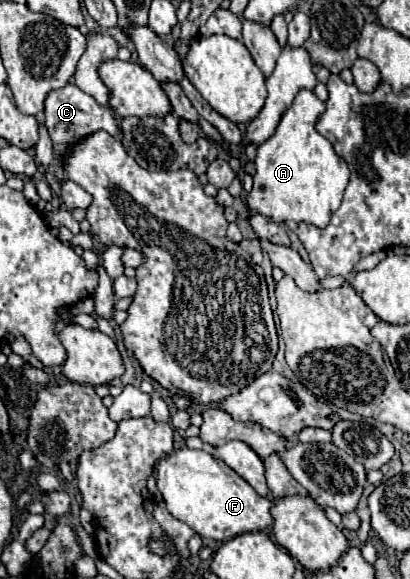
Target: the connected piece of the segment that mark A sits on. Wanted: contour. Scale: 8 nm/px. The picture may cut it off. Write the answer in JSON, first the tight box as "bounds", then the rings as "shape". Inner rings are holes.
{"bounds":[246,90,350,228],"shape":[[[300,90],[292,106],[282,116],[276,132],[258,148],[254,158],[254,188],[246,202],[250,210],[270,218],[276,224],[312,224],[326,228],[332,212],[342,202],[344,188],[350,180],[348,164],[336,154],[332,142],[316,132],[314,122],[324,112],[324,102],[310,90]]]}

